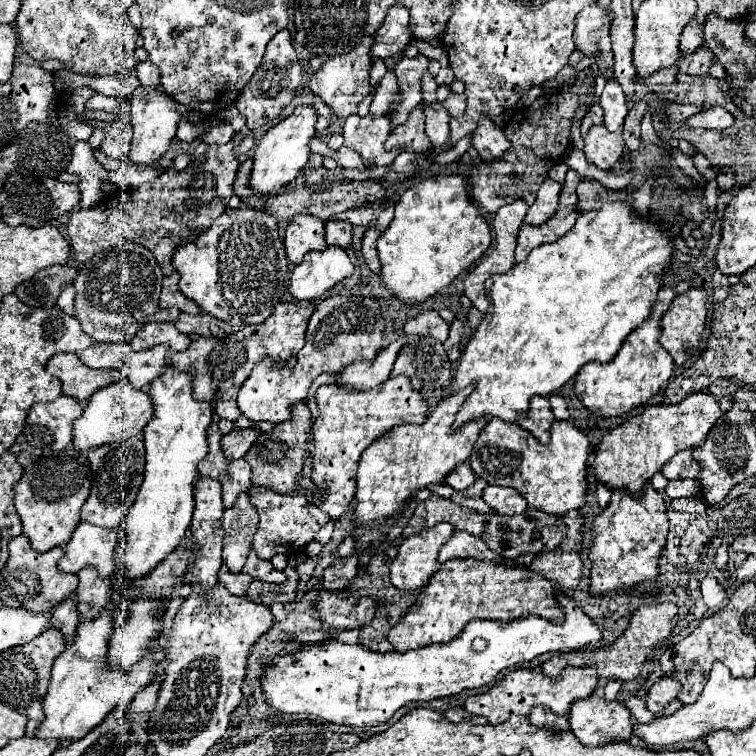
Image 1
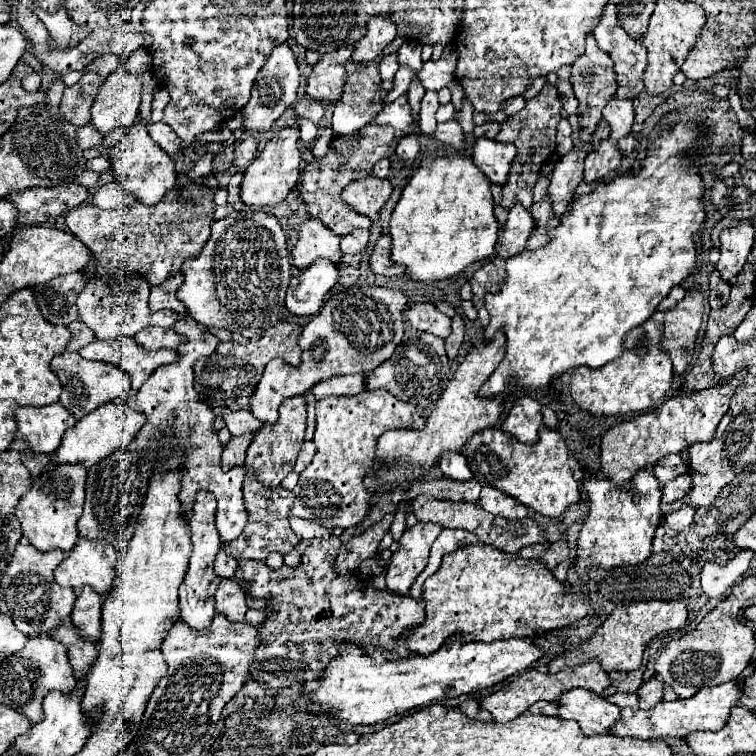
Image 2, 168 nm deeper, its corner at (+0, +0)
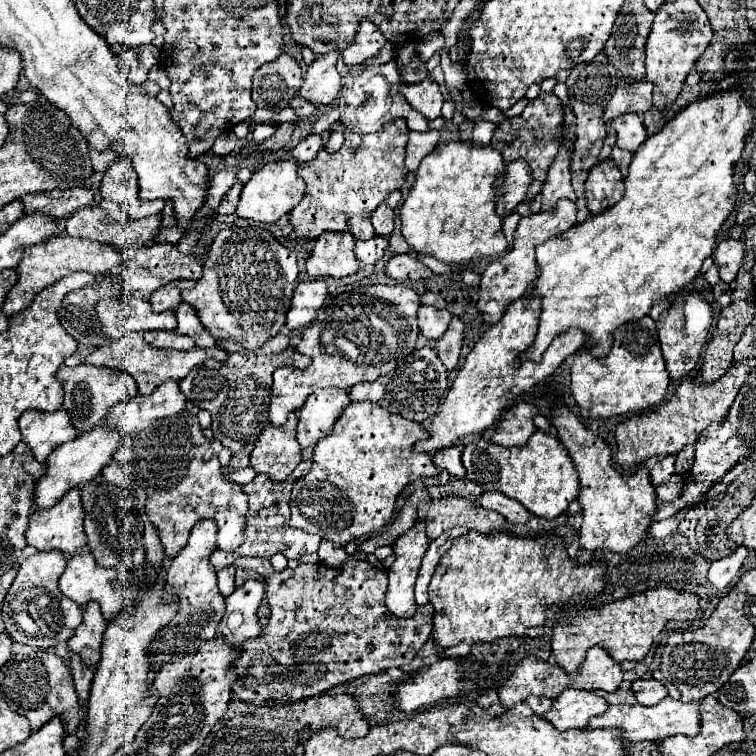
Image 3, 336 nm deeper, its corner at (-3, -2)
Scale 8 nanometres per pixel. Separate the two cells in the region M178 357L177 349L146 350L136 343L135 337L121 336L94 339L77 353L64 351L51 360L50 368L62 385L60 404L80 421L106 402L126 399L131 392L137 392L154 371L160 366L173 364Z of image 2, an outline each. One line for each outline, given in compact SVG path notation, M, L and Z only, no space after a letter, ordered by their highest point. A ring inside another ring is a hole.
M121 336L114 339L94 339L77 352L85 360L112 363L130 377L132 392L142 387L160 366L178 361L177 349L146 350L136 343L135 337Z
M64 351L51 360L50 368L59 378L62 392L59 402L77 421L94 413L100 406L110 401L126 399L132 392L130 377L119 366L112 363L85 360L76 352Z

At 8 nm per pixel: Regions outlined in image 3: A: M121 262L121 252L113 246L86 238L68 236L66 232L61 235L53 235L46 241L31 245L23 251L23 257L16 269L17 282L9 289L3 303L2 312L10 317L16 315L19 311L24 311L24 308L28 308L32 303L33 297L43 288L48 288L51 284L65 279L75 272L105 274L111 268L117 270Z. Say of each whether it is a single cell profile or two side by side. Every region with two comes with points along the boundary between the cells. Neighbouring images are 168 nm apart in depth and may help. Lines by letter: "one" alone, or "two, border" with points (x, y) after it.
A: one

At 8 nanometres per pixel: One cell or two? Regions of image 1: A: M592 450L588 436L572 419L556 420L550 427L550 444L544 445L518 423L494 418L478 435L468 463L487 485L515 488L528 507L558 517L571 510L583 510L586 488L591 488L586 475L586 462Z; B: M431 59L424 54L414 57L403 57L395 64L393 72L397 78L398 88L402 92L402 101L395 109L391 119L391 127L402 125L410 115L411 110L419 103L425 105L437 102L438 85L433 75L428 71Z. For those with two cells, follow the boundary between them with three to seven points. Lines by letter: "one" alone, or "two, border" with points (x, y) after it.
A: one
B: two, border (428, 71), (421, 76), (421, 100), (423, 102)

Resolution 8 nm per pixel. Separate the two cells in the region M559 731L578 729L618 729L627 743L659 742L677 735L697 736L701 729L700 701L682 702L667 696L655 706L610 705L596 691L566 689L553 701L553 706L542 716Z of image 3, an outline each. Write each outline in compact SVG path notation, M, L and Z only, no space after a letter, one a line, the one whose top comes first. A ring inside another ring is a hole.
M571 688L563 690L542 717L559 731L572 728L587 729L592 717L605 714L609 706L610 704L602 696L598 696L596 691Z
M667 696L655 706L635 705L610 705L605 714L592 717L587 729L618 729L627 743L642 741L659 742L664 738L677 735L689 737L697 736L701 729L700 701L682 702L680 699Z

